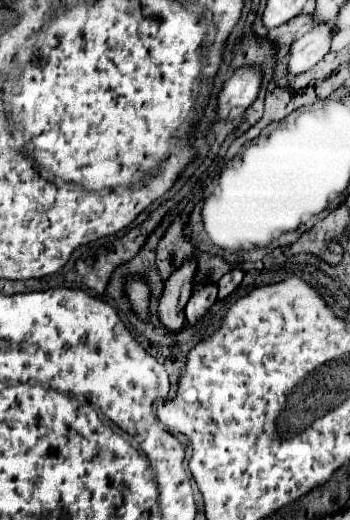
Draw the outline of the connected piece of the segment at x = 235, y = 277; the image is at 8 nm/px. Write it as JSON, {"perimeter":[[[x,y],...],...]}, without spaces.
{"perimeter":[[[233,269],[233,271],[225,273],[219,279],[219,283],[217,283],[217,287],[219,287],[219,299],[223,301],[227,295],[231,295],[241,285],[241,281],[243,281],[243,271],[241,269]]]}

